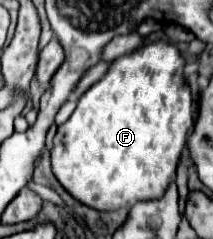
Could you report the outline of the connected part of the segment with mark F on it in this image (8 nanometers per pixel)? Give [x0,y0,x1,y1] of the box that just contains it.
[51,40,193,210]

